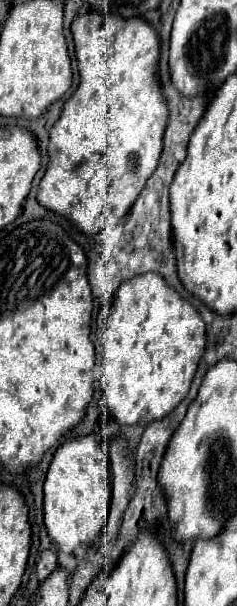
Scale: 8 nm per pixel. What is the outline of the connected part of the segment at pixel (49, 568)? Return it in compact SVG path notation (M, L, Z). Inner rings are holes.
M43 551L35 563L35 573L39 581L45 581L47 575L51 575L57 569L57 553L55 551Z

